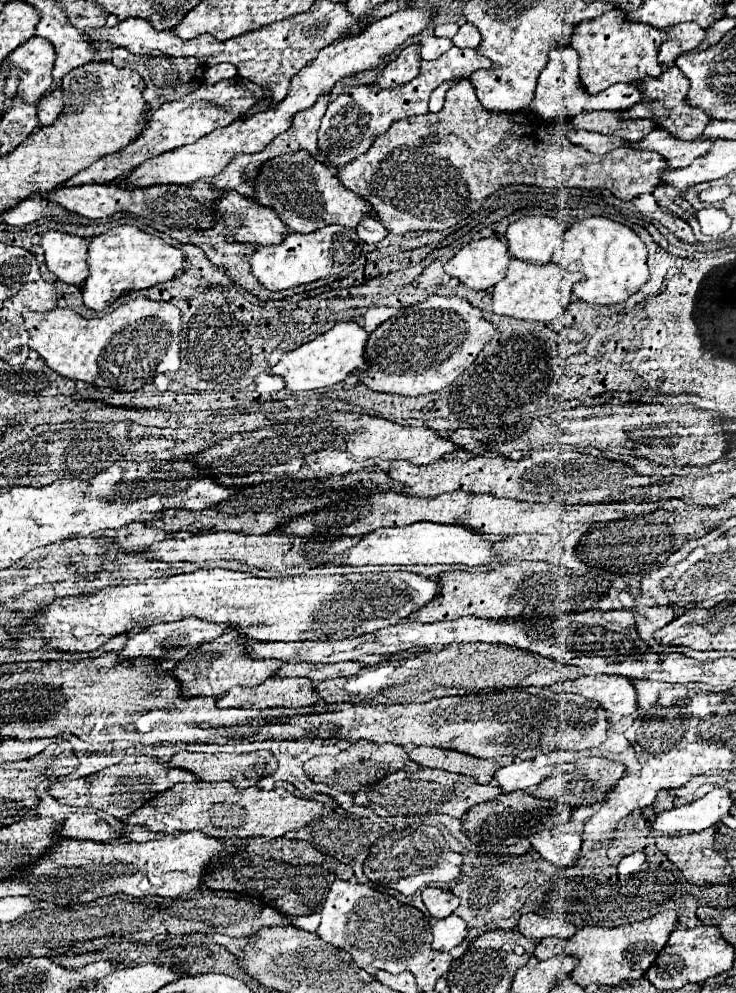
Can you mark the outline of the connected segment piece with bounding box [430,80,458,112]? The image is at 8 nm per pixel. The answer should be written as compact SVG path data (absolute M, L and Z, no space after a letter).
M458 80L444 82L444 84L440 84L440 86L438 86L438 88L432 92L432 96L430 96L430 112L438 112L438 110L442 110L444 96L446 96L446 92L450 90L450 86L452 86L454 82L458 82Z

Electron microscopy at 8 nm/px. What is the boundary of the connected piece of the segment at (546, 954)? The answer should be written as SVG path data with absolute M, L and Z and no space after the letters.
M546 938L542 940L536 950L534 950L534 956L538 960L546 960L546 958L552 958L556 954L556 938Z

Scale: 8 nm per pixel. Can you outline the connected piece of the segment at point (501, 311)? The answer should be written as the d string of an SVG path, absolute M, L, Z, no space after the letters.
M512 260L506 276L492 288L494 314L512 316L518 320L554 320L558 318L572 298L572 286L582 280L582 274L570 274L556 262L536 266L524 260Z

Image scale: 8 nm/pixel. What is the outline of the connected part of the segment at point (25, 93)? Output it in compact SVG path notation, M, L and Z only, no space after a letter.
M34 36L26 44L18 46L6 60L20 70L20 86L16 96L36 106L52 84L52 66L56 60L52 44L40 36Z

